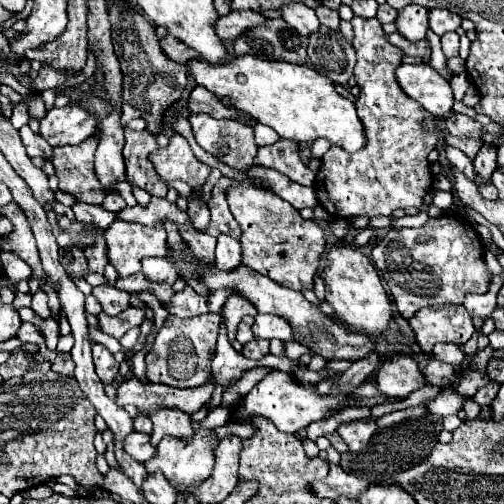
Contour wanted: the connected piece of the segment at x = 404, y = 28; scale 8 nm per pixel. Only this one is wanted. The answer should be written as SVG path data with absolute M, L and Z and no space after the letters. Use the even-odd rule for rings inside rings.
M409 5L409 7L405 7L399 13L397 21L395 21L397 31L403 37L407 37L409 41L421 41L421 39L425 39L425 31L427 31L427 25L429 25L427 13L429 11L425 7L421 7L421 5Z

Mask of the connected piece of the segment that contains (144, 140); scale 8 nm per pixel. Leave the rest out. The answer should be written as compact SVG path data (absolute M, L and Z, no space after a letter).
M125 127L125 167L127 167L127 181L139 185L147 193L155 197L165 197L169 187L167 183L159 183L153 165L149 163L149 153L157 149L155 135L149 131L133 131Z

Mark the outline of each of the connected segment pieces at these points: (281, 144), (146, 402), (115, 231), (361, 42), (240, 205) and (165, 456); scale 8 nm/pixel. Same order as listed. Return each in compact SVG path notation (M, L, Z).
M279 139L273 145L265 145L259 147L259 153L255 157L255 165L263 165L263 167L271 167L277 169L279 173L287 175L289 179L313 187L315 185L315 171L311 171L301 155L299 155L299 145L293 143L291 139Z
M129 377L119 383L115 403L119 407L125 407L127 403L131 403L139 409L139 413L143 413L143 411L153 413L159 407L167 407L167 409L179 409L179 411L191 415L191 413L199 411L199 407L203 407L205 401L209 401L213 389L215 389L213 379L209 379L207 383L203 383L199 387L179 389L179 387L155 385L155 383L143 385L135 377Z
M113 221L105 231L107 259L117 269L119 277L129 277L141 271L143 257L163 257L167 233L163 225L145 227L139 223Z
M353 17L351 19L355 37L353 47L357 51L355 79L361 87L357 99L357 115L363 117L363 127L367 133L367 147L357 155L349 155L339 147L331 147L321 163L315 193L319 205L339 219L351 219L365 215L369 219L377 215L391 215L395 209L421 207L425 195L435 183L427 155L435 149L443 131L437 119L417 107L403 91L397 87L393 71L401 65L401 51L385 39L381 23L373 17Z
M237 181L237 185L227 187L225 195L231 213L241 227L241 263L283 287L297 291L313 289L313 275L325 249L323 229L313 219L303 219L297 209L275 193L255 187L249 181Z
M197 429L193 439L189 439L189 443L181 441L181 439L161 439L161 443L157 445L157 455L149 461L145 461L145 469L147 473L153 471L163 471L167 481L179 489L179 491L191 491L195 487L199 487L205 479L211 477L213 471L213 461L215 461L215 447L217 447L217 439L213 435L211 429Z

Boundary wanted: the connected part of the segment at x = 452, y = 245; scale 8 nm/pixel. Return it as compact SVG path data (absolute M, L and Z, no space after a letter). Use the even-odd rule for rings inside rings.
M457 213L429 219L417 229L391 229L371 251L371 259L381 271L389 293L397 301L397 309L405 319L421 307L445 303L459 305L463 303L465 293L485 293L493 275L489 273L483 255L483 241L471 223ZM389 243L401 247L391 247Z

